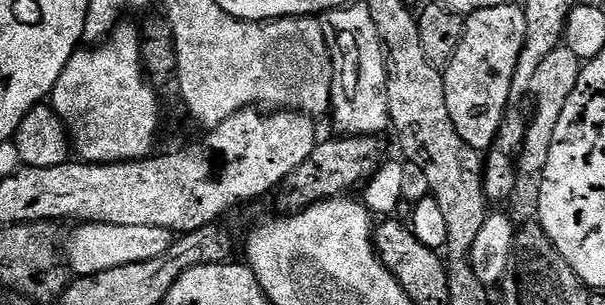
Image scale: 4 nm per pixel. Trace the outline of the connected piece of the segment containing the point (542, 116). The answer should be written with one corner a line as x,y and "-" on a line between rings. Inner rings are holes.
559,47
540,63
540,71
536,71
536,79
532,90
534,101
534,117
529,118
526,127
526,138
522,144
522,152
518,154
518,167
523,174
541,174
543,167
548,163
548,151
552,151
552,135
556,135
556,123
560,123
560,115
564,112
564,103
568,103
568,95
576,87
582,74
584,61
577,57
567,47

